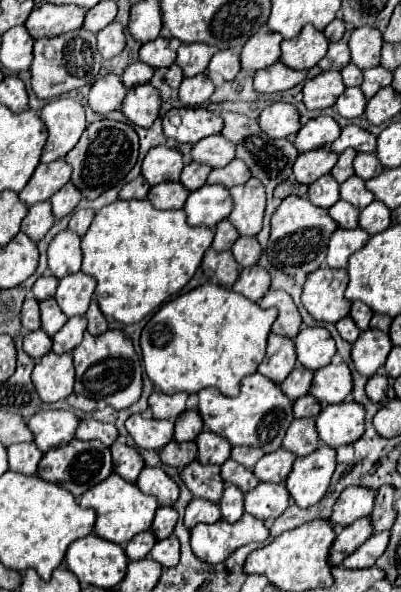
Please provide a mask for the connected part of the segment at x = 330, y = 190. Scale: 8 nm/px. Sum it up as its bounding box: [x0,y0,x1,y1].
[308,175,340,209]

